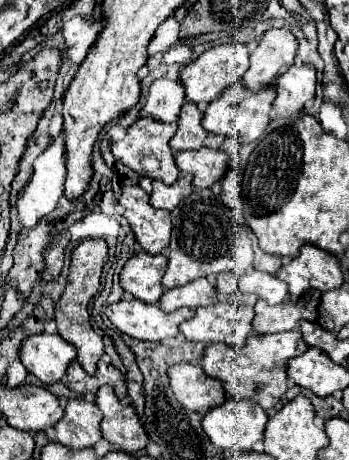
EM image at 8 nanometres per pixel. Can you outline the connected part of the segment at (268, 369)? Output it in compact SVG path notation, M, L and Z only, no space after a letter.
M279 332L279 334L251 334L243 348L231 348L227 344L211 344L205 348L201 366L207 376L223 382L229 398L247 398L261 408L273 408L287 392L287 360L303 354L309 346L303 342L301 332Z

